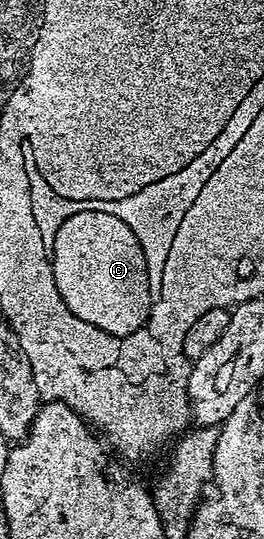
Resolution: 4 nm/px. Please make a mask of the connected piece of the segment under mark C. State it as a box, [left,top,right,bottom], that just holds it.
[50,210,154,336]

